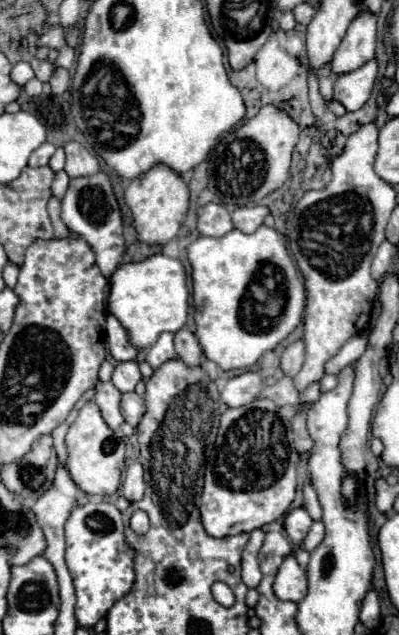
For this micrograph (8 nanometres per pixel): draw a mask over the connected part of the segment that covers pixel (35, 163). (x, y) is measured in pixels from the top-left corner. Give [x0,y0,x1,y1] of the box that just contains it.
[29,143,55,167]

